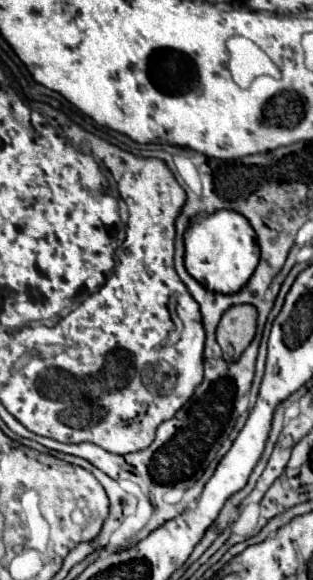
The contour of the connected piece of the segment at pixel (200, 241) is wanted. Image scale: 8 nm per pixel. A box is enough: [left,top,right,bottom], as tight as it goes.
[185,211,261,293]

